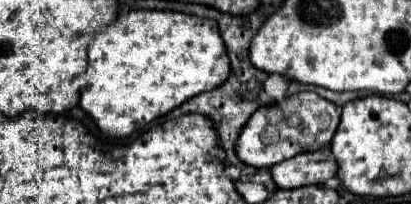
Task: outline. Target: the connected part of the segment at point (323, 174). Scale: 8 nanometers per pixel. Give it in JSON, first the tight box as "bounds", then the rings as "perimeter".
{"bounds":[271,148,337,188],"perimeter":[[[329,148],[317,152],[303,152],[283,160],[271,168],[271,176],[279,188],[301,188],[309,184],[323,184],[333,178],[337,164]]]}

